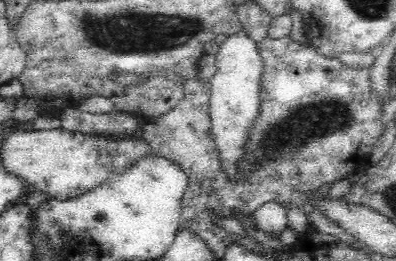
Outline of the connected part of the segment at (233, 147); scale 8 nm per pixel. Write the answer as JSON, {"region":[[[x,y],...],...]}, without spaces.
{"region":[[[243,28],[229,35],[215,54],[215,68],[216,73],[209,80],[211,132],[223,171],[227,171],[231,179],[238,179],[234,172],[234,162],[242,155],[240,148],[260,105],[259,89],[264,64],[255,39],[251,39]]]}

